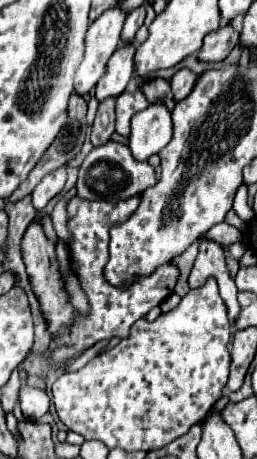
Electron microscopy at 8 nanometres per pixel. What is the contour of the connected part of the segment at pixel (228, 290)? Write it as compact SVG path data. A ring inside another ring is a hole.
M201 239L199 255L197 255L193 271L189 275L189 287L199 289L209 277L213 277L217 281L219 295L227 305L229 323L231 323L231 327L235 327L235 319L237 319L237 315L241 311L239 301L237 301L239 291L235 287L235 281L229 275L229 269L227 269L227 263L225 263L225 253L223 253L221 245Z

